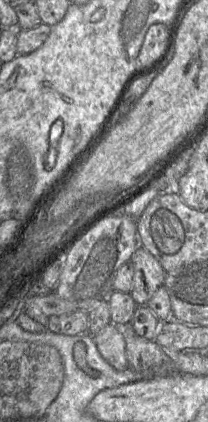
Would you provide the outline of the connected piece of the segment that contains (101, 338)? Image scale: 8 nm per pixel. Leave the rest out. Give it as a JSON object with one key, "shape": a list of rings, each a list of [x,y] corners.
{"shape":[[[110,323],[92,336],[103,359],[117,371],[128,368],[125,340],[120,327]]]}

